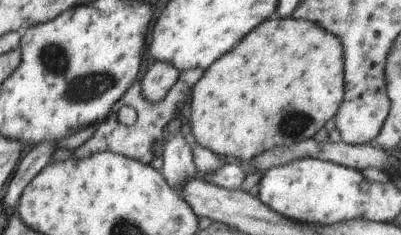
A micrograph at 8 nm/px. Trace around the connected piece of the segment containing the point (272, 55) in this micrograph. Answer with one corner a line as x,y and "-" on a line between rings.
272,16
213,62
196,82
188,100
188,121
196,143
221,158
246,164
268,148
312,139
334,118
343,96
340,40
310,20

